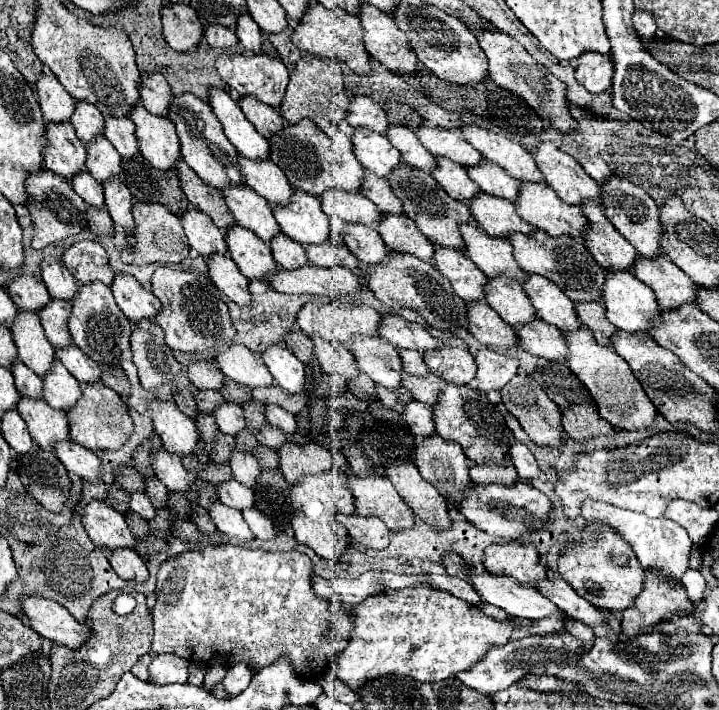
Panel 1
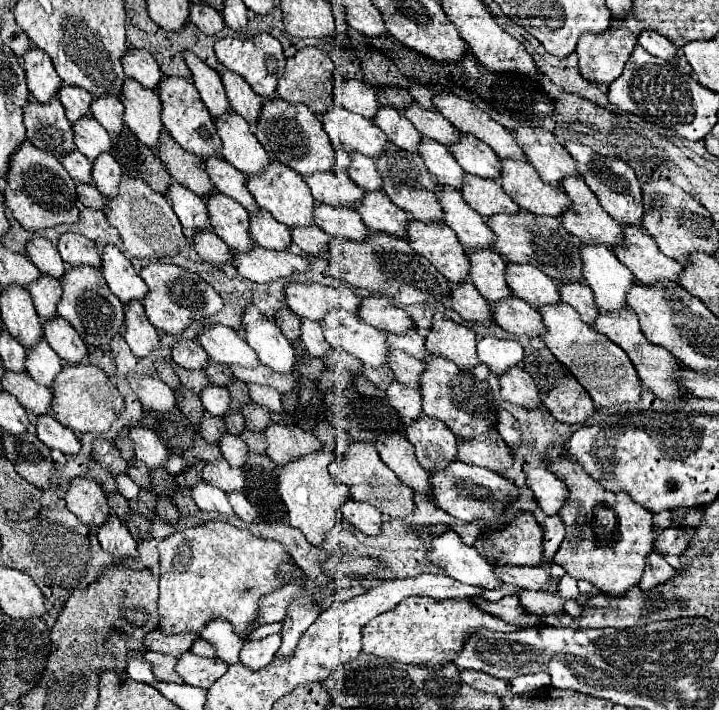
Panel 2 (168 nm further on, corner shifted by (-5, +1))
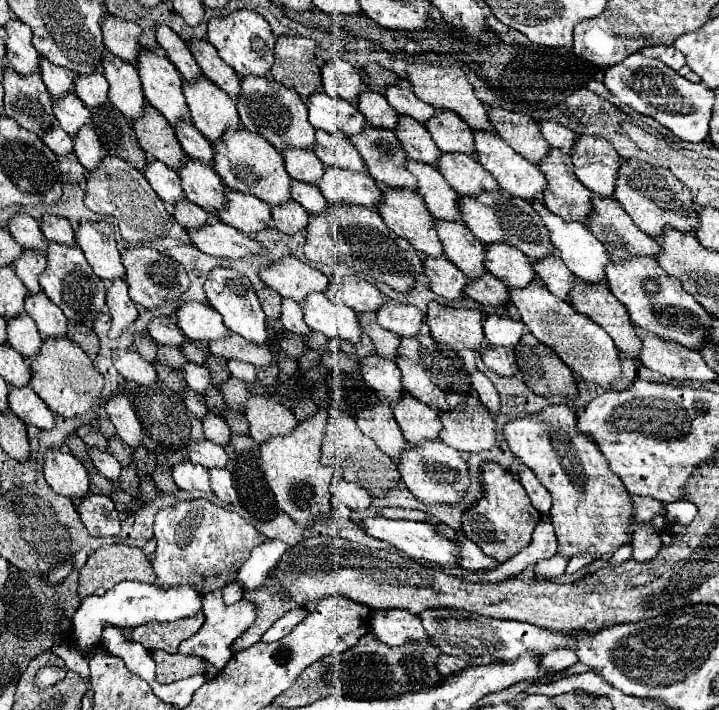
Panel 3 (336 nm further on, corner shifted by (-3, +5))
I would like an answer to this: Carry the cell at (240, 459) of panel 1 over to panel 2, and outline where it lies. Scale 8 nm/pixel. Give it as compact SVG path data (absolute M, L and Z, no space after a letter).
M227 433L227 435L219 441L219 447L221 447L223 457L225 457L233 467L243 467L243 465L245 465L247 455L249 455L249 447L247 447L245 441L241 441L239 437Z

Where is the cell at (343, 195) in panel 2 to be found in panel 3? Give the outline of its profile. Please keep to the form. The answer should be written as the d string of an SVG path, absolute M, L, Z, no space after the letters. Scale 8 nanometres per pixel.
M283 149L281 157L285 161L285 169L293 179L305 181L305 183L317 183L317 177L321 177L323 165L317 159L317 155L311 149Z

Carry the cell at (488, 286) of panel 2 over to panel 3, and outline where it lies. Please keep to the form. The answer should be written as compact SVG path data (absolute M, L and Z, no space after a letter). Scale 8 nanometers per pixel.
M435 219L433 225L443 243L445 257L451 263L455 263L457 269L467 279L473 279L473 277L479 277L485 273L483 243L477 241L477 237L473 237L473 233L469 233L469 229L465 229L463 223Z

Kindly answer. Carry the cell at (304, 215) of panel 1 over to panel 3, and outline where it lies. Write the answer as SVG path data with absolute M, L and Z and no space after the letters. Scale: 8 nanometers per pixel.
M229 127L221 141L213 143L213 169L215 173L221 177L221 181L225 185L229 185L229 189L235 191L243 191L243 193L253 193L255 197L263 199L269 205L283 205L285 201L289 201L289 173L285 173L285 165L281 161L281 153L265 139L259 137L257 133L239 127L233 129Z

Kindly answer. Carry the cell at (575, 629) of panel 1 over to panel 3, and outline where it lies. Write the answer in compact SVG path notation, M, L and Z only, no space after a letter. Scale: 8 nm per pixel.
M553 555L551 559L543 559L543 561L539 561L537 563L537 575L539 577L545 577L545 579L555 579L555 577L559 577L563 571L565 571L565 567L567 567L567 563L569 563L569 557L565 557L565 555Z

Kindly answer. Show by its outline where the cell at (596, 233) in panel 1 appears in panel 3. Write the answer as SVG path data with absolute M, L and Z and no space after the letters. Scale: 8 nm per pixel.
M551 147L549 153L541 159L539 169L547 179L547 189L543 191L543 203L547 205L547 209L551 213L563 217L565 221L583 221L585 223L587 213L591 213L591 191L585 189L585 185L581 185L581 181L575 177L571 157L567 153L563 153L561 149Z

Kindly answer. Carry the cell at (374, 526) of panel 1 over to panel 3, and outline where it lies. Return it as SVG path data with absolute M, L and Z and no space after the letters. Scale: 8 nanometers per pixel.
M343 477L335 479L333 485L331 485L331 491L333 493L339 493L341 501L349 507L349 509L355 509L355 511L365 511L369 505L371 505L371 497L365 489L361 489L357 483L349 483L345 481Z

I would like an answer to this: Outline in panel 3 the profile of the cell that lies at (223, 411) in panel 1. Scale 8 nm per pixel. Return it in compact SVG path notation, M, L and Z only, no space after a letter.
M185 363L183 365L183 377L185 377L187 385L193 391L201 393L201 395L205 395L205 389L209 389L209 385L211 385L211 375L209 375L209 371L203 365Z

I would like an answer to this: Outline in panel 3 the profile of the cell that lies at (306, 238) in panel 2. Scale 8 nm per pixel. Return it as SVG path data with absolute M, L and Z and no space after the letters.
M287 201L285 205L271 207L271 217L271 225L283 233L305 233L309 213L301 209L301 205L297 205L295 201Z

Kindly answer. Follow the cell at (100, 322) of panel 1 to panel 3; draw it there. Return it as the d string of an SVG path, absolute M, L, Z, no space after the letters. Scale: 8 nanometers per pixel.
M49 241L47 247L47 267L39 275L39 283L47 297L65 313L67 319L85 323L93 327L93 321L99 313L105 311L105 283L93 273L91 265L85 261L77 245L61 245Z

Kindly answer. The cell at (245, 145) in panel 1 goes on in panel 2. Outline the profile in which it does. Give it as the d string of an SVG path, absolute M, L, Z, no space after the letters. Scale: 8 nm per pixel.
M189 51L185 53L185 61L187 61L187 67L193 73L193 83L199 91L205 107L209 109L209 113L217 119L227 119L233 109L227 101L221 75L217 71L213 71L211 67L207 67L199 57L195 57Z

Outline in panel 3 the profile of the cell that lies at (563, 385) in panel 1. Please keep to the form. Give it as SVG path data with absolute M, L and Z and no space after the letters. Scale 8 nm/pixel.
M525 331L521 341L513 347L519 371L527 387L539 395L577 393L573 371L561 361L561 357L537 341L531 331Z

